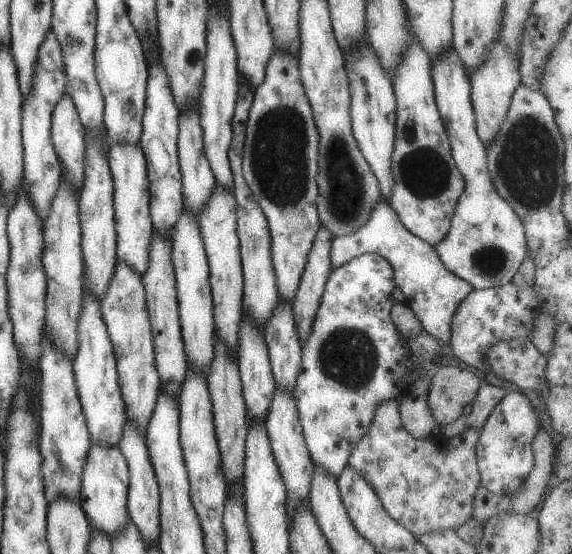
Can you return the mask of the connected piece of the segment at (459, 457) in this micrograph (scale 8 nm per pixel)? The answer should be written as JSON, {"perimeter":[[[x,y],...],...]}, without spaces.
{"perimeter":[[[482,382],[467,408],[466,427],[451,438],[441,435],[429,436],[427,440],[413,438],[402,426],[398,401],[393,397],[380,402],[372,414],[367,430],[352,448],[346,464],[360,474],[375,491],[381,506],[397,524],[407,529],[413,537],[440,530],[456,531],[468,518],[472,517],[472,500],[480,485],[477,462],[475,461],[475,442],[481,432],[481,425],[493,407],[504,395],[503,388]]]}

